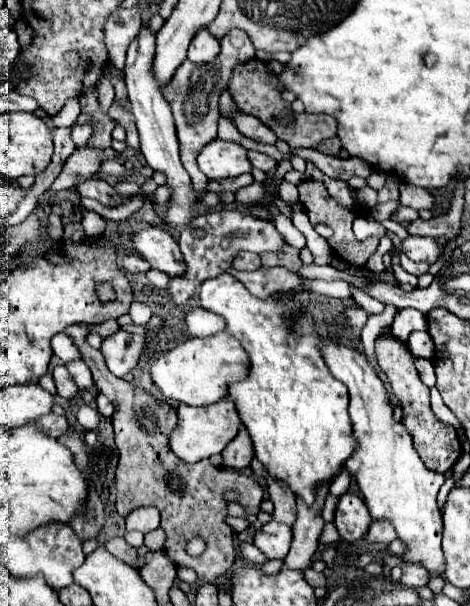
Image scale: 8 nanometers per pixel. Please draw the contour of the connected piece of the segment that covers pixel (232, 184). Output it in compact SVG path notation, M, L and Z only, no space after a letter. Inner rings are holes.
M248 173L248 175L240 175L240 177L227 178L222 180L210 180L208 181L208 191L214 191L214 193L224 193L224 192L232 192L236 193L242 187L246 187L246 185L250 185L254 179L252 179L252 175Z

